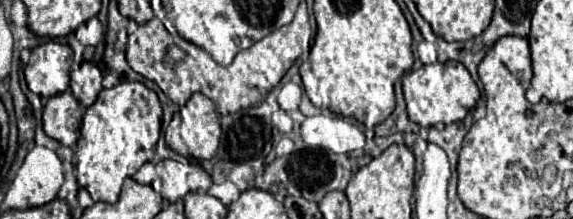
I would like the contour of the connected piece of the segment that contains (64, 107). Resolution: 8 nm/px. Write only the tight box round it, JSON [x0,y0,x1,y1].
[43,90,83,146]

